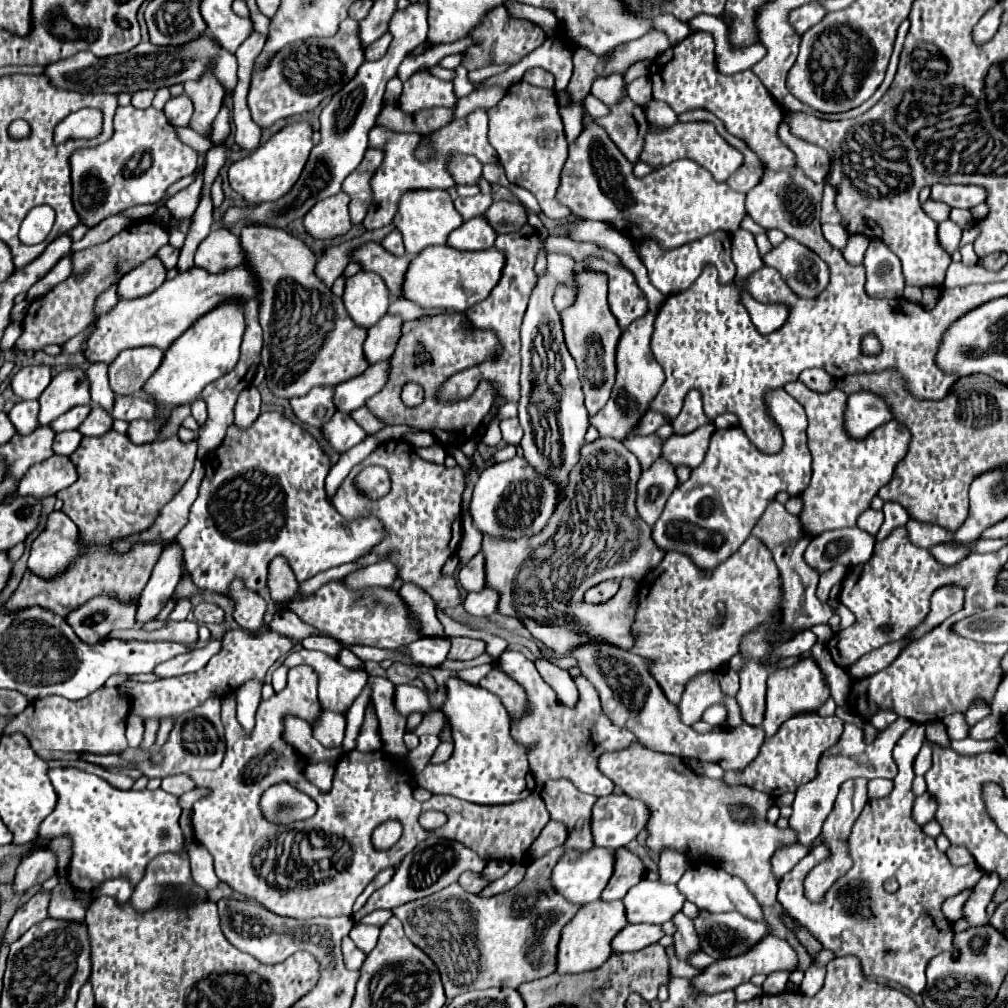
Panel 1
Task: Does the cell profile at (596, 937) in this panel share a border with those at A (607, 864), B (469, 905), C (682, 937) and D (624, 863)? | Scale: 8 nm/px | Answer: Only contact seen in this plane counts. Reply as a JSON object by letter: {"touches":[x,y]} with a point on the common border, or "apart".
{"A":{"touches":[590,901]},"B":{"touches":[560,936]},"C":"apart","D":{"touches":[611,900]}}

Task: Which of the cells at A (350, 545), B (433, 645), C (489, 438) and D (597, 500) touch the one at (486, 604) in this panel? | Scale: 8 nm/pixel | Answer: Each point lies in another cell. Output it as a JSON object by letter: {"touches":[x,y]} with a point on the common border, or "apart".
{"A":"apart","B":"apart","C":"apart","D":{"touches":[499,595]}}

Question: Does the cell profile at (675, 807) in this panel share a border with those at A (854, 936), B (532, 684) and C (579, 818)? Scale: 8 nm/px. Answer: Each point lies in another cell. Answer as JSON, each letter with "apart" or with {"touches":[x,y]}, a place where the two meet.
{"A":{"touches":[777,890]},"B":{"touches":[607,752]},"C":"apart"}

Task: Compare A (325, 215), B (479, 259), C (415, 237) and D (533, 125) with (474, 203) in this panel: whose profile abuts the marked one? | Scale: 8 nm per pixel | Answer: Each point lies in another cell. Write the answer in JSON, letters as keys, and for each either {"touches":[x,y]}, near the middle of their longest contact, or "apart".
{"A":"apart","B":"apart","C":{"touches":[458,211]},"D":"apart"}

